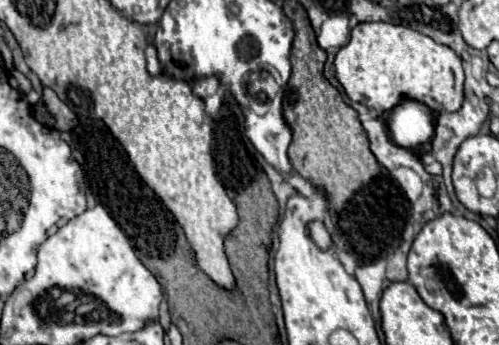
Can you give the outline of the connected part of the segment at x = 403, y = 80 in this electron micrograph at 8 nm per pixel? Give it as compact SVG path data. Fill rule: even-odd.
M360 22L352 28L350 42L338 50L334 68L348 98L378 112L388 112L406 98L424 102L434 112L454 112L464 100L464 70L456 52L402 24Z

